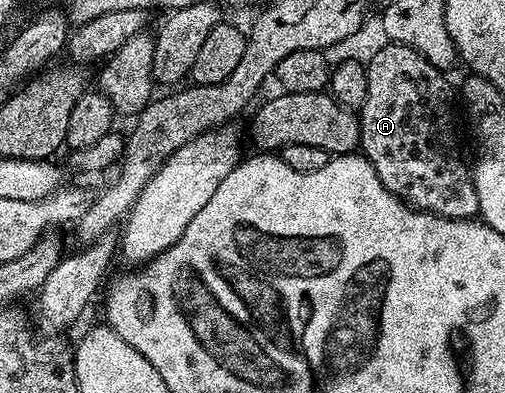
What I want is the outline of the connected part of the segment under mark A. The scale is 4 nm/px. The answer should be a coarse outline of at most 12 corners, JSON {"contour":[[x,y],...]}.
{"contour":[[370,58],[359,150],[414,210],[480,208],[446,75]]}

